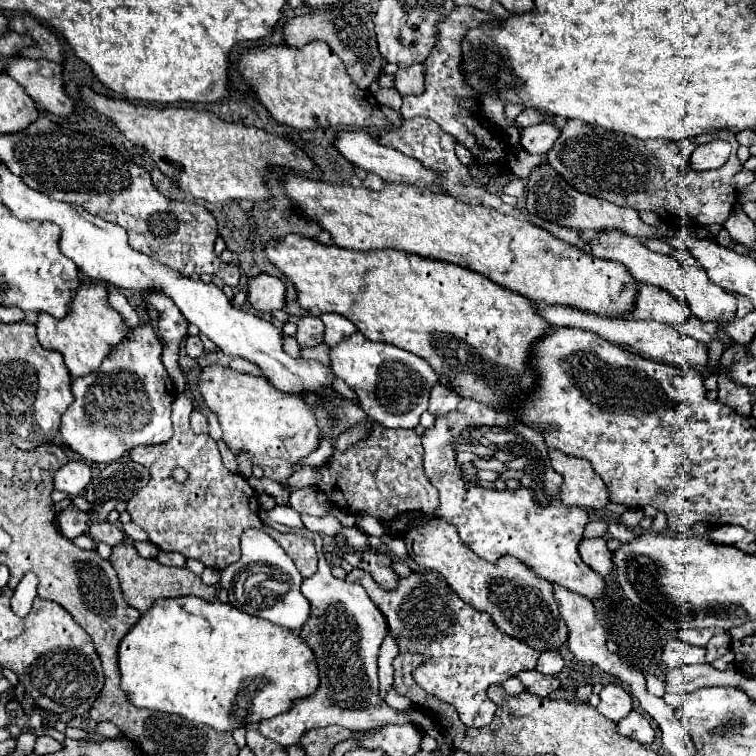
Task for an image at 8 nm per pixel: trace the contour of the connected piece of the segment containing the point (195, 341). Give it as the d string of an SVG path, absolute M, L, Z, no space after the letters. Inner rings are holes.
M187 337L185 339L185 351L191 359L199 359L203 355L203 343L199 337Z

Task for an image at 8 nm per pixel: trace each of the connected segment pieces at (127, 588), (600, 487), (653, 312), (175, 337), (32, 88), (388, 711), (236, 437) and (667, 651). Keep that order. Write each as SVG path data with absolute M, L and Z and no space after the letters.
M123 543L119 547L113 547L113 553L111 553L109 561L111 561L113 569L119 575L119 583L121 583L121 589L123 589L123 599L131 607L135 607L139 613L149 611L151 605L157 599L169 599L169 597L181 597L181 595L195 595L195 597L201 597L205 601L213 601L215 599L215 593L217 593L215 587L205 585L201 581L201 577L195 575L189 569L183 569L183 567L167 567L167 565L161 565L157 559L139 557L139 553L135 551L135 547L131 543Z
M549 449L551 465L563 475L561 501L583 509L603 509L609 503L609 491L603 479L593 471L591 463L581 457Z
M639 285L635 309L629 313L629 319L649 319L663 325L681 325L691 317L689 305L681 303L669 291L655 285Z
M147 293L145 303L153 305L159 311L159 323L157 323L157 335L163 341L163 365L169 371L171 381L175 383L175 391L185 391L185 377L177 363L179 343L187 335L187 319L181 315L181 311L175 307L175 303L165 297L163 293Z
M9 59L7 73L29 93L29 97L43 105L45 111L57 117L69 117L75 111L75 101L65 93L61 65L47 59Z
M313 533L319 555L319 569L313 577L305 579L301 589L311 603L311 615L301 629L301 637L315 651L319 663L321 685L315 695L301 699L289 713L265 719L259 723L263 737L277 741L283 747L297 745L309 729L339 725L349 731L365 731L377 725L405 723L405 717L379 699L377 681L377 653L385 639L387 623L381 611L373 605L361 585L351 585L335 579L321 553L321 535Z
M209 365L199 377L201 395L209 411L217 413L223 441L233 453L241 449L253 455L253 463L261 465L265 477L285 483L297 469L299 461L305 459L319 447L319 427L311 413L311 407L297 395L285 395L275 391L263 377L237 373L229 367Z
M673 639L663 649L663 661L669 669L679 669L689 663L707 663L705 661L705 647L689 645L681 639Z

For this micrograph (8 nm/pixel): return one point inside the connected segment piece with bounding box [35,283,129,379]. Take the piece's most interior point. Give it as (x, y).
(85, 337)

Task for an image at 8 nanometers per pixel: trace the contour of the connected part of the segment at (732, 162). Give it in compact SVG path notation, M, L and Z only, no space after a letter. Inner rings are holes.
M569 119L561 137L547 153L549 165L577 191L605 199L619 207L631 207L635 211L653 211L661 221L673 227L707 227L713 223L725 223L735 209L737 191L731 179L743 165L737 159L737 147L733 131L723 131L723 139L733 145L729 161L721 169L693 171L691 155L697 147L697 139L685 141L641 141L633 135L605 131L585 121Z

